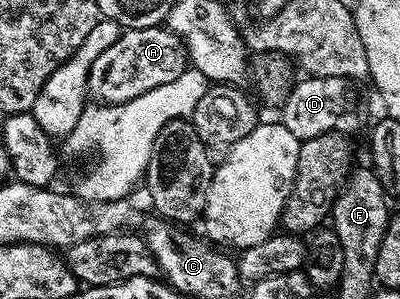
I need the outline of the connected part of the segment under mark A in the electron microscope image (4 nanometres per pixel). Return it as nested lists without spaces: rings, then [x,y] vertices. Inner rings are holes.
[[[168,27],[131,28],[122,31],[114,45],[107,47],[91,66],[88,95],[102,104],[122,104],[147,90],[173,82],[189,67],[182,40]]]

